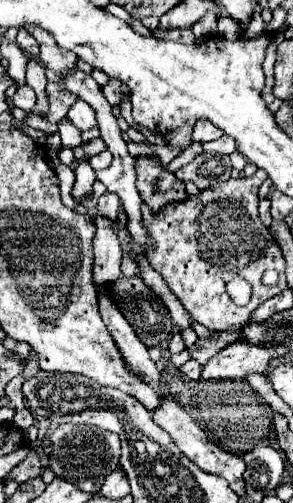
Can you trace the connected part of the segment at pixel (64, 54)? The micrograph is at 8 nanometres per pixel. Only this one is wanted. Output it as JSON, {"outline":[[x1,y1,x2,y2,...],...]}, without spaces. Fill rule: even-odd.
{"outline":[[26,27,36,41,40,43,40,61,46,69,52,69,56,75,64,75,76,67,76,55,72,51,64,51,48,31,40,31,40,27]]}

